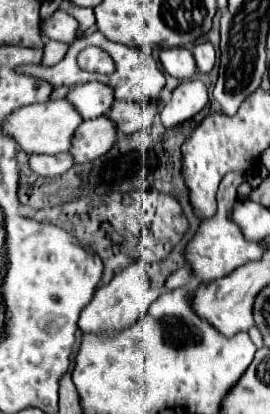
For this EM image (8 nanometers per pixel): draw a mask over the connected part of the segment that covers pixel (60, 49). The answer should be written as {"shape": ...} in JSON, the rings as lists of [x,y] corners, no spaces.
{"shape":[[[48,40],[43,48],[41,66],[51,67],[60,62],[68,50],[68,45],[53,40]]]}

